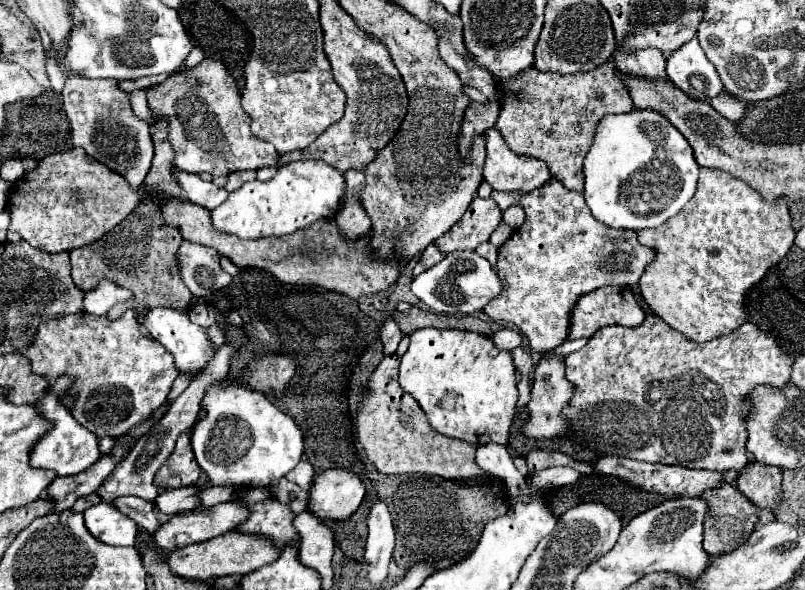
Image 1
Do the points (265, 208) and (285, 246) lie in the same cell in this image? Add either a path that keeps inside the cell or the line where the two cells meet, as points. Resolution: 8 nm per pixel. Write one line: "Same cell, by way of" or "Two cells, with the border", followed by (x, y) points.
Two cells, with the border (211, 211), (212, 223), (217, 230), (234, 234), (242, 239), (286, 236), (287, 234), (297, 232), (297, 230), (309, 227), (317, 220), (335, 219)

